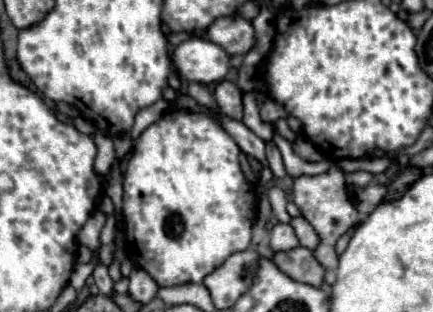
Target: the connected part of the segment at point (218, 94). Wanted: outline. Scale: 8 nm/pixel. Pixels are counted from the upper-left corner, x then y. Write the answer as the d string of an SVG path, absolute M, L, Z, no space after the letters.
M228 80L220 82L214 92L214 98L216 98L218 108L226 116L230 116L234 120L242 118L242 92L234 82L228 82Z

